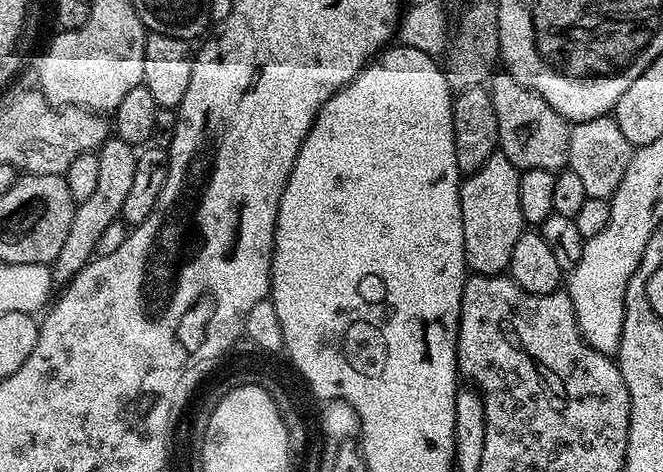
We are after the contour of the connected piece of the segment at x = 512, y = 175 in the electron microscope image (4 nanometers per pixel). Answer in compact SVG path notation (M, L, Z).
M495 151L493 155L485 160L485 164L476 172L469 172L460 181L460 209L462 210L462 234L464 235L464 263L469 273L477 276L499 276L507 273L508 263L510 262L510 253L514 251L514 245L524 231L526 225L522 218L522 206L518 203L518 182L520 181L521 169L515 168L510 162L510 158L503 156L500 151Z

